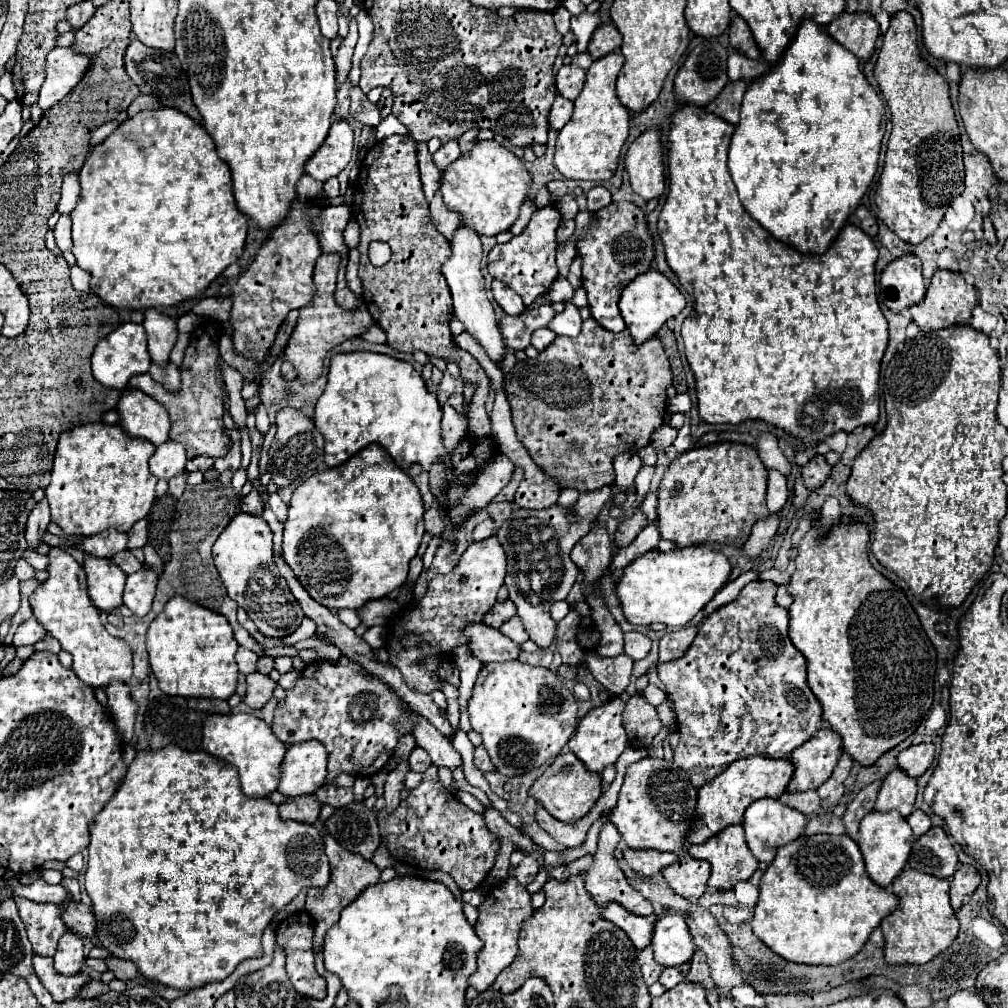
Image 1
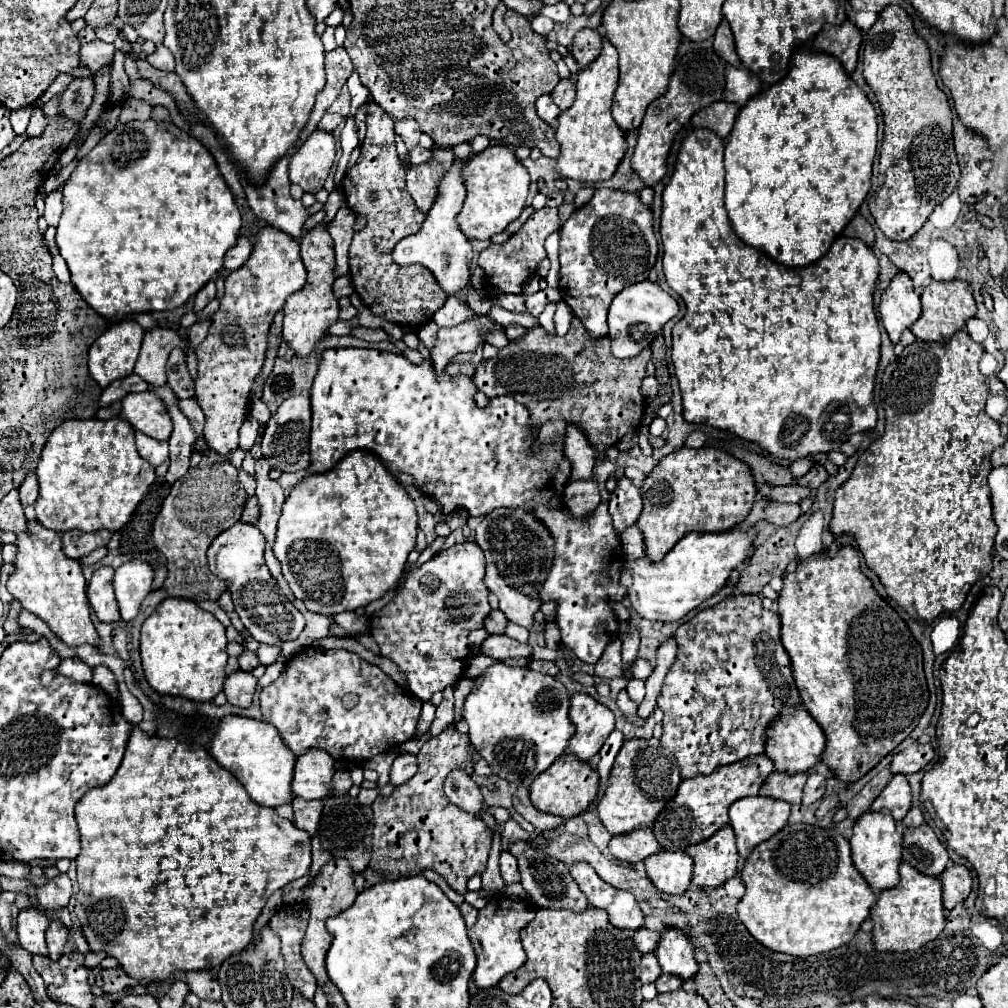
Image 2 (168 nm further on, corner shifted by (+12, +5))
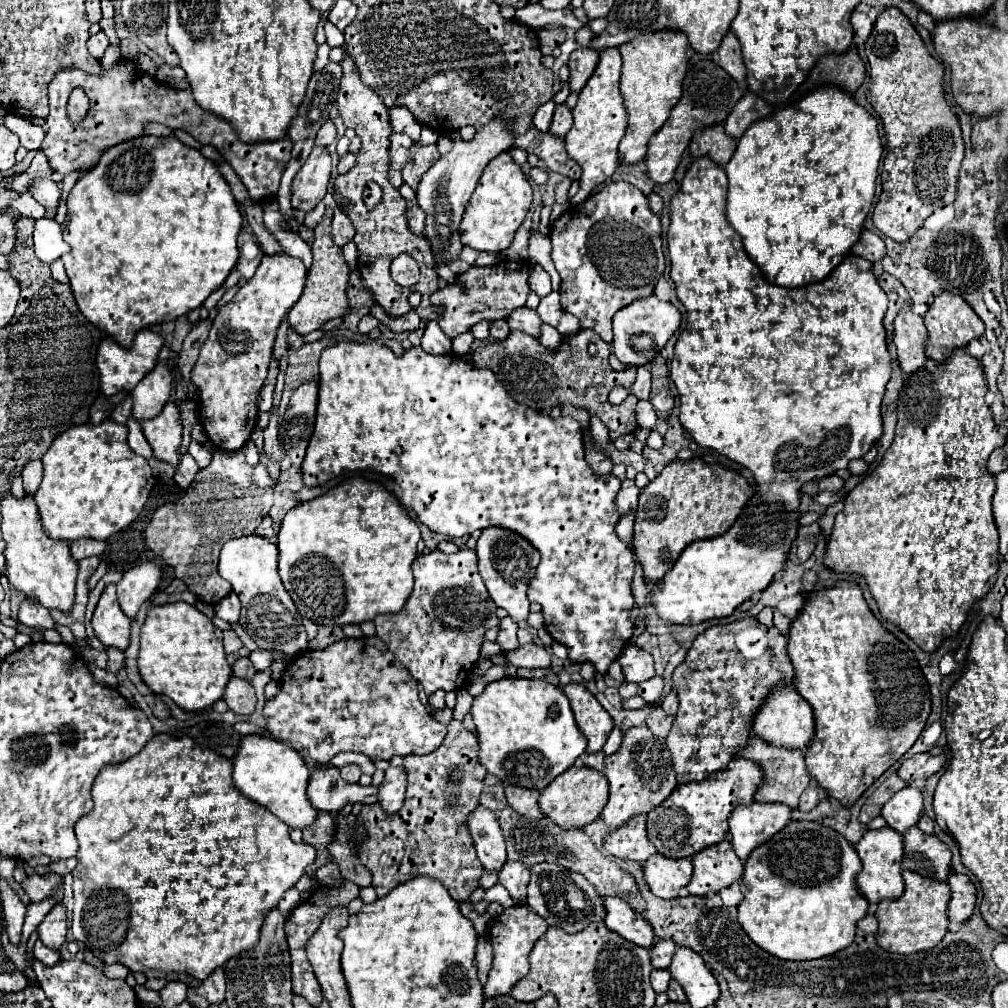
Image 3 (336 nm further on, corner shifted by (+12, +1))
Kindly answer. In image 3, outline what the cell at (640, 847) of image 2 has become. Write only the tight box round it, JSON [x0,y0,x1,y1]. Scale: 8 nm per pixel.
[604,816,656,862]

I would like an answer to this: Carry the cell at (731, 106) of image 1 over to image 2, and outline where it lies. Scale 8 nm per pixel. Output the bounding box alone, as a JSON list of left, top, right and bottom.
[692,100,740,138]

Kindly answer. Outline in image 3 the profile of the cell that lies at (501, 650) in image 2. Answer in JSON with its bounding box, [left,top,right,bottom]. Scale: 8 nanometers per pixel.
[506,644,552,668]

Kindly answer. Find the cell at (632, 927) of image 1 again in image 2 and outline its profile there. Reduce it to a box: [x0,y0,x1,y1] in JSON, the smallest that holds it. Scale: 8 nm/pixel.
[632,928,658,952]

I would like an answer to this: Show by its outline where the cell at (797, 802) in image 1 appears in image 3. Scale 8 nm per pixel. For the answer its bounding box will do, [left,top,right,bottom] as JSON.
[738,734,810,808]

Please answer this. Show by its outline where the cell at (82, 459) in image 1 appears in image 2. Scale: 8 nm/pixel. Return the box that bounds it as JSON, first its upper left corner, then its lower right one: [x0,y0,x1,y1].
[36,418,154,532]

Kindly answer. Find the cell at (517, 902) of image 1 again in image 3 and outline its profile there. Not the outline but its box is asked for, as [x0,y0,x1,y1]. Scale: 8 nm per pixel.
[484,904,548,996]

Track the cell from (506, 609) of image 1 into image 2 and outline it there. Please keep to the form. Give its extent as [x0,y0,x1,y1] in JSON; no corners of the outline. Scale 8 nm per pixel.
[484,610,508,634]

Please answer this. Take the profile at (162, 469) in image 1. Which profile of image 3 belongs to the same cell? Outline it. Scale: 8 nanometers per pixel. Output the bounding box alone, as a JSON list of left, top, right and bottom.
[126,416,152,458]

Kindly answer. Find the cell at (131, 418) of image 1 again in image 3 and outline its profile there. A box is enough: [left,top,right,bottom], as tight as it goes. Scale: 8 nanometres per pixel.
[142,402,182,468]

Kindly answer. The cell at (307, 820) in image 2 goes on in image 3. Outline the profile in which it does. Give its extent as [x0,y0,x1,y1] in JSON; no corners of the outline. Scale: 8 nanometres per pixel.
[304,812,334,875]

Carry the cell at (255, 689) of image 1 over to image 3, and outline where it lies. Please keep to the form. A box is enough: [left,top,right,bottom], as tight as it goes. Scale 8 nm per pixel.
[224,678,256,714]

